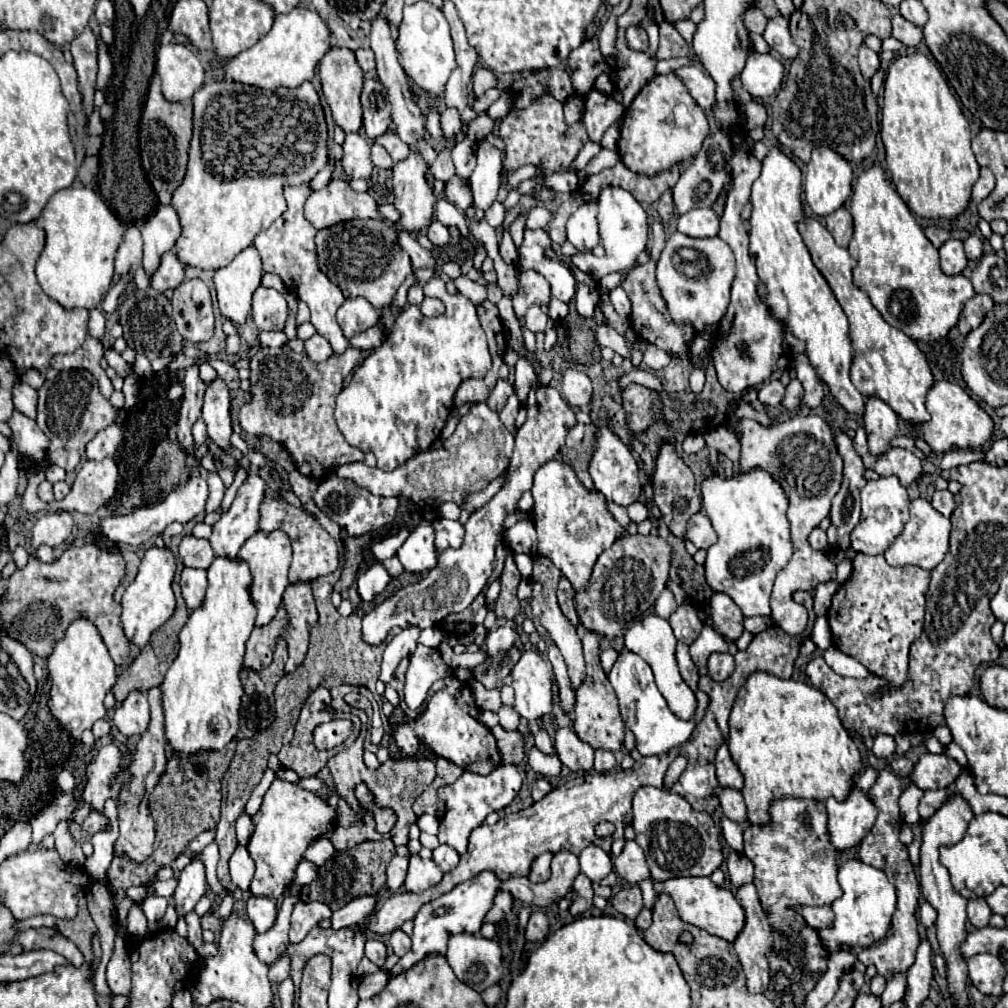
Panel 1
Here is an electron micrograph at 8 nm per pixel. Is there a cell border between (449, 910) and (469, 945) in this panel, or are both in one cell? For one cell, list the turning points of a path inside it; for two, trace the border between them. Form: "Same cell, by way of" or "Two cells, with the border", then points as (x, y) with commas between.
Two cells, with the border (445, 956), (447, 952), (448, 942), (450, 941), (450, 938), (453, 935), (461, 933), (472, 933), (473, 935), (479, 935)

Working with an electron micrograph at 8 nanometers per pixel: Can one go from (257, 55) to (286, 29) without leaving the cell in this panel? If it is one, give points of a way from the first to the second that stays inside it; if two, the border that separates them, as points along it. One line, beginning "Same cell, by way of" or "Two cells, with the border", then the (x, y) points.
Same cell, by way of (272, 44)

